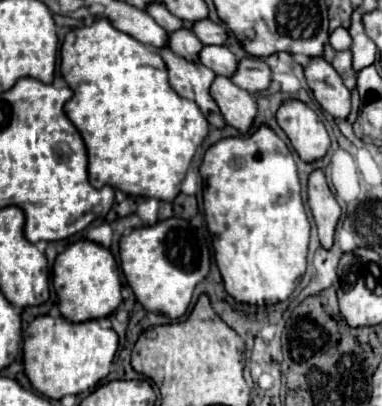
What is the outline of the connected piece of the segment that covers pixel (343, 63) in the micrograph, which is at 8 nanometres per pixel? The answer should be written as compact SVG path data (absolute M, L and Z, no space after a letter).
M325 44L323 56L335 66L335 70L337 70L339 74L345 74L345 72L351 70L351 50L341 50L341 52L339 52L339 50L333 50L331 44Z

